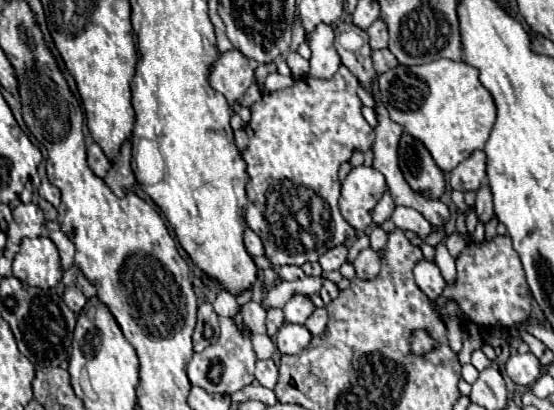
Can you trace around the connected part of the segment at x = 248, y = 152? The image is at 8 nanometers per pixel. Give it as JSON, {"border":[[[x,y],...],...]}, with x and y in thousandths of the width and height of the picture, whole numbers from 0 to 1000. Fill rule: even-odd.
{"border":[[[616,159],[616,168],[594,198],[554,188],[554,198],[540,198],[529,212],[493,227],[478,222],[471,246],[449,261],[453,295],[442,310],[449,354],[439,373],[449,422],[449,446],[442,461],[449,485],[442,539],[446,554],[453,554],[475,583],[478,627],[496,651],[543,651],[547,641],[569,641],[594,607],[641,578],[641,559],[616,529],[608,505],[616,466],[608,417],[612,402],[619,393],[630,393],[641,368],[662,368],[673,359],[673,315],[652,276],[655,251],[644,237],[644,212],[644,188]]]}

